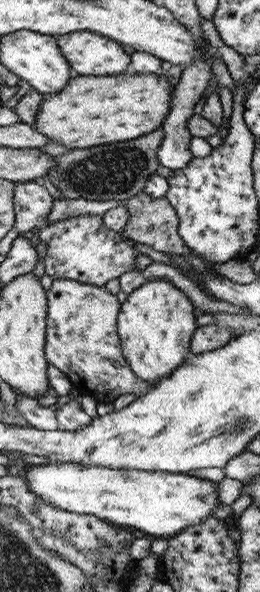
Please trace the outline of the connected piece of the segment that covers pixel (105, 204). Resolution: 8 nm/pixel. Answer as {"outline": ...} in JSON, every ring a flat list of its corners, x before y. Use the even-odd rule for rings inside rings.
{"outline":[[56,198,53,200,53,209,51,209,47,220,50,222,57,222,65,220,66,218,81,216,81,214,103,216,108,210,123,204,124,203,119,201,113,201,113,199,111,199,111,201,91,201,90,199]]}

